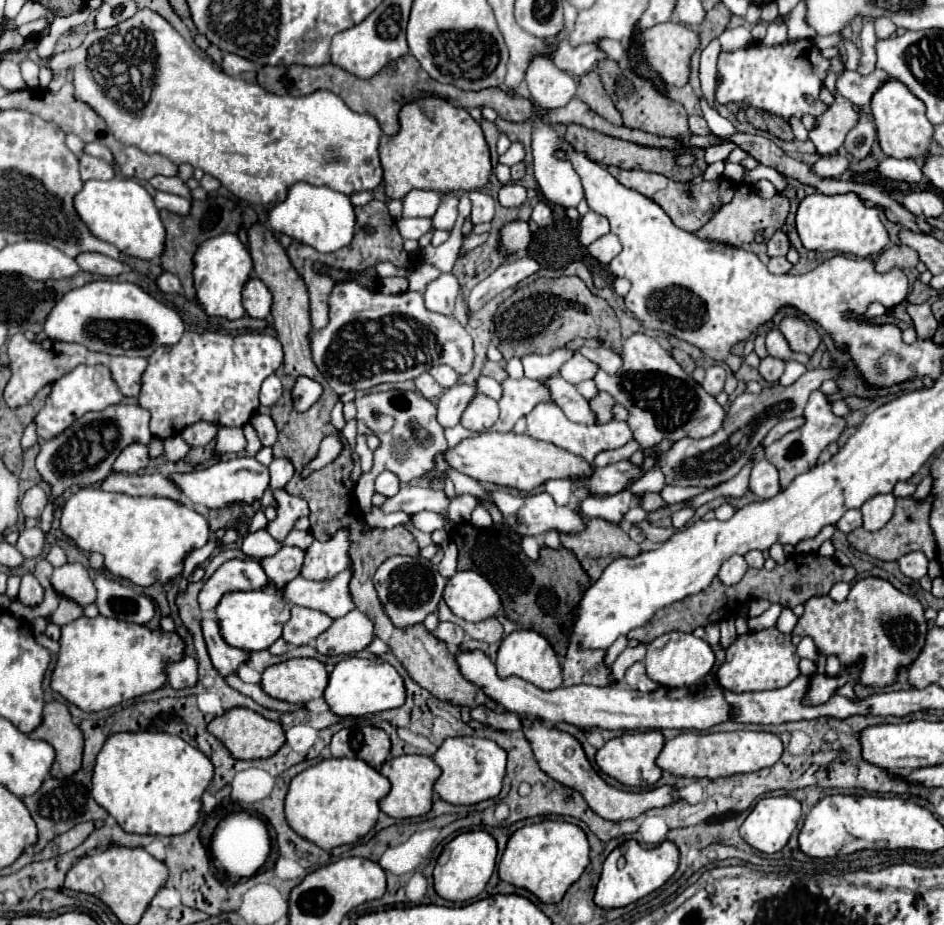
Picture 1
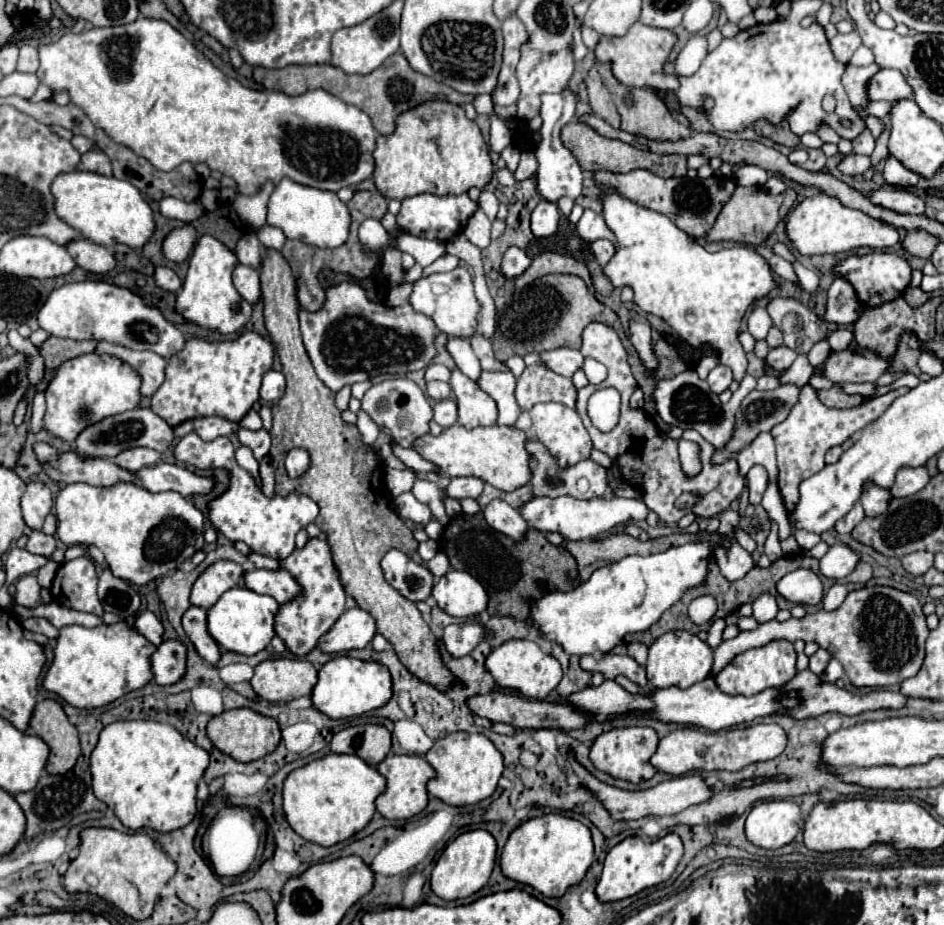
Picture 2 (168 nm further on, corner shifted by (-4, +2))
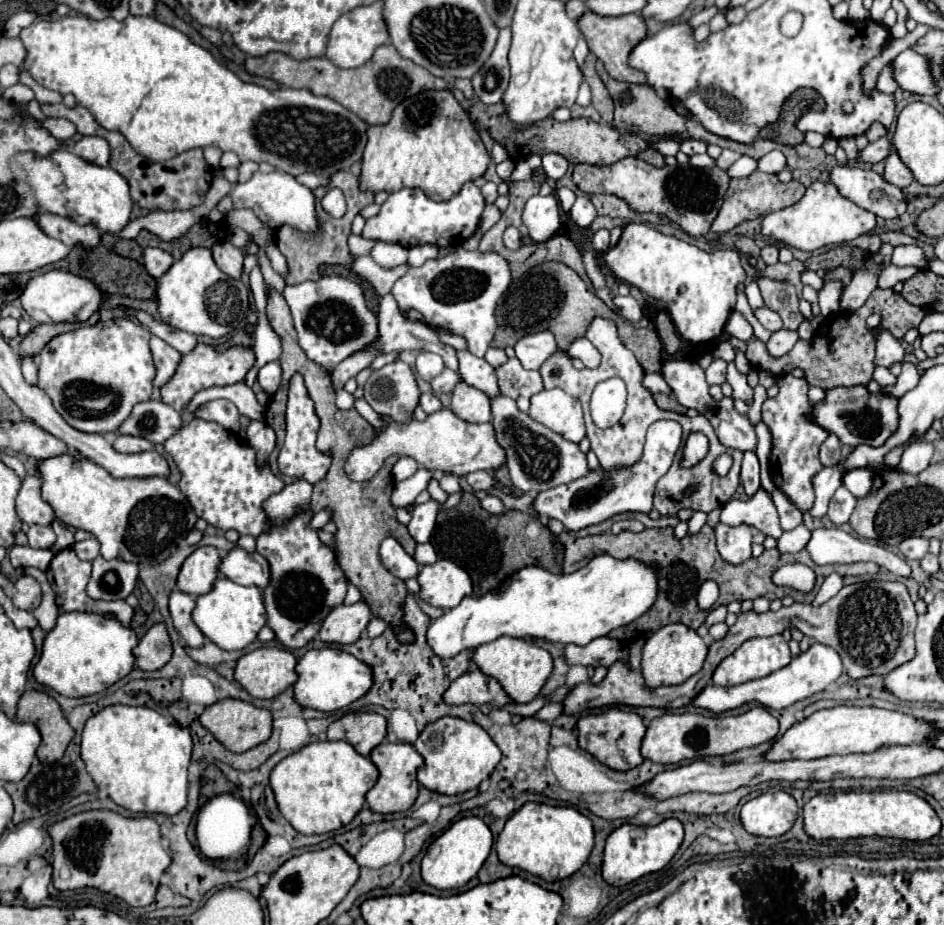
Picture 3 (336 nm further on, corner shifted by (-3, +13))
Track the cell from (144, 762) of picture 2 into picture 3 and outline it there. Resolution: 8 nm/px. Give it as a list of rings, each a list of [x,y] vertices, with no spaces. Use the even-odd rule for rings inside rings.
[[[128,705],[104,707],[84,723],[84,733],[80,741],[80,757],[86,763],[86,769],[94,779],[96,787],[106,791],[108,797],[120,807],[136,813],[176,815],[186,807],[186,793],[188,793],[186,775],[190,755],[192,755],[190,731],[172,723],[168,717],[148,707],[128,707]]]

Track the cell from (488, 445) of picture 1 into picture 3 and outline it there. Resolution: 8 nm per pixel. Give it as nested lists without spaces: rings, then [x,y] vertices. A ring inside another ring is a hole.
[[[440,409],[428,415],[424,421],[412,419],[408,421],[408,425],[390,421],[382,429],[376,429],[374,439],[368,445],[352,449],[346,459],[344,471],[352,481],[368,481],[378,473],[382,463],[390,455],[408,455],[430,471],[440,469],[452,475],[468,475],[478,469],[498,469],[506,461],[504,449],[496,443],[490,423],[466,423],[458,419],[450,409]]]

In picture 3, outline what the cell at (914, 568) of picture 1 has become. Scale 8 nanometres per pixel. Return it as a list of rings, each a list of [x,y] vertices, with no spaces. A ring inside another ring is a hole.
[[[908,537],[904,539],[900,545],[898,545],[900,553],[906,557],[906,559],[916,559],[920,561],[926,553],[928,553],[928,539],[922,539],[922,537]]]

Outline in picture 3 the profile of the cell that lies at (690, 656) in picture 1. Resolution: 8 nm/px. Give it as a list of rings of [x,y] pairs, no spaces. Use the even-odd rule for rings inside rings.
[[[680,623],[666,625],[658,629],[650,639],[646,639],[646,645],[642,649],[642,675],[646,679],[648,687],[660,687],[660,685],[680,685],[686,679],[690,679],[694,673],[698,673],[704,665],[708,647],[704,645],[702,637]]]

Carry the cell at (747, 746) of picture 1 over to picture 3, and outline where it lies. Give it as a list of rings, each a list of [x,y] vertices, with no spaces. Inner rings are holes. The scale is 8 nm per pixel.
[[[752,707],[742,715],[706,717],[698,713],[664,713],[648,723],[642,739],[642,757],[654,763],[680,763],[684,759],[702,759],[708,755],[728,755],[744,747],[772,741],[778,735],[778,721],[766,707]]]

